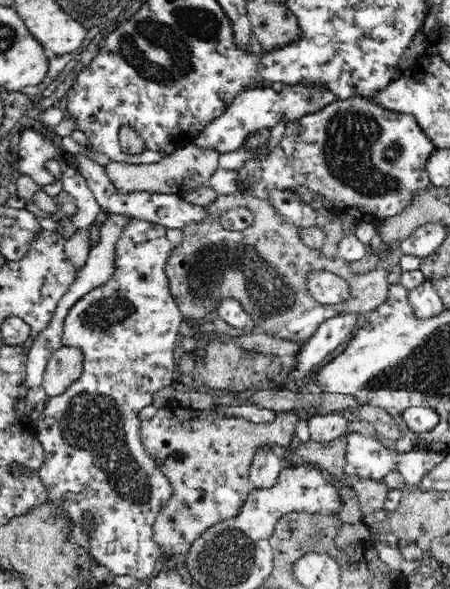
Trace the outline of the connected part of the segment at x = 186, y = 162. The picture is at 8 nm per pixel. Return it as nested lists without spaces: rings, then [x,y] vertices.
[[[192,143],[182,149],[177,149],[158,163],[134,165],[111,160],[104,169],[112,184],[124,195],[130,192],[150,192],[181,196],[206,185],[211,175],[219,168],[219,154],[210,148]]]

